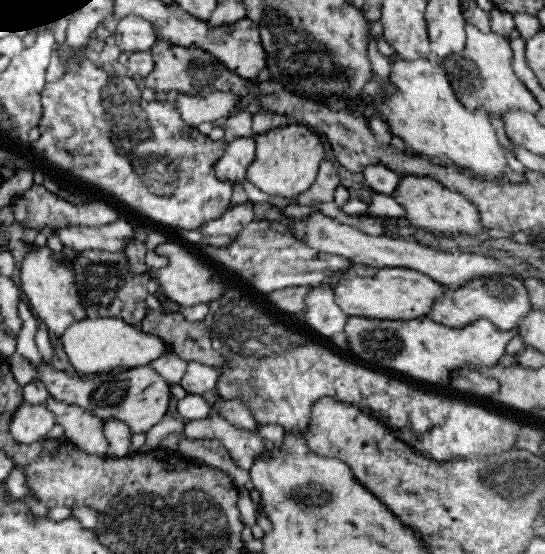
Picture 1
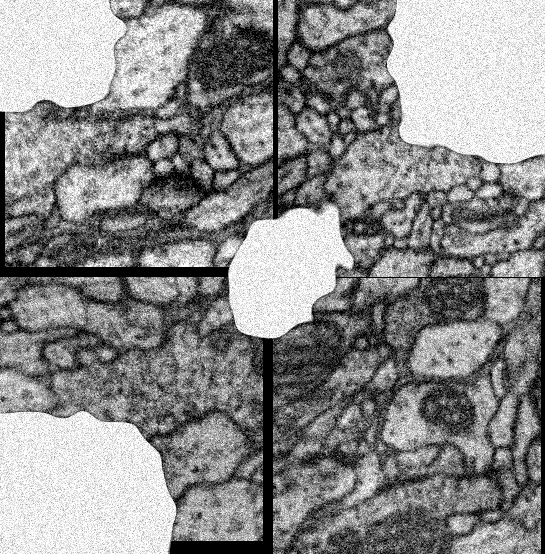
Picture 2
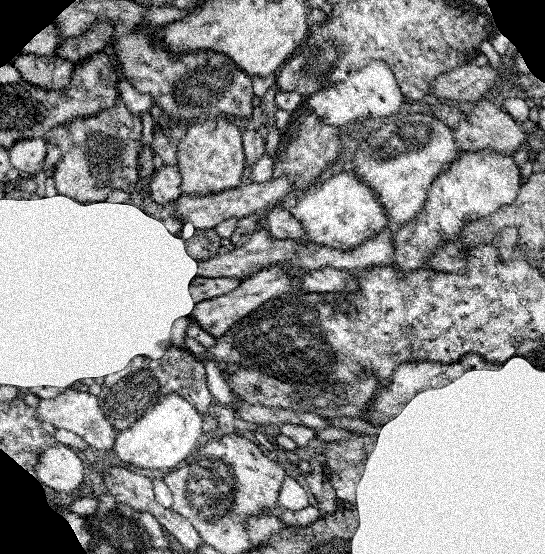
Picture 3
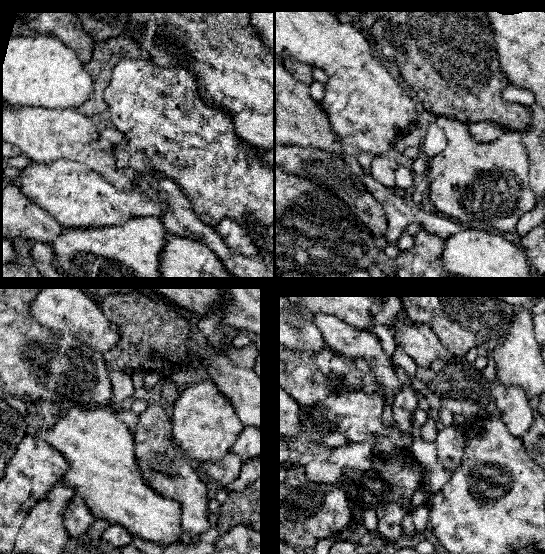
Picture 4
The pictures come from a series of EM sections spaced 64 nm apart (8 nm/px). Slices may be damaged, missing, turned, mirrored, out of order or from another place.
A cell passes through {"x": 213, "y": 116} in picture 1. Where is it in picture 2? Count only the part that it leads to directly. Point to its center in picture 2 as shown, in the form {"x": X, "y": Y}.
{"x": 354, "y": 99}

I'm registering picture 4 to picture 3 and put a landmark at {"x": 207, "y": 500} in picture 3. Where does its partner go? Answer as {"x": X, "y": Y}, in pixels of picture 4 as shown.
{"x": 497, "y": 190}

